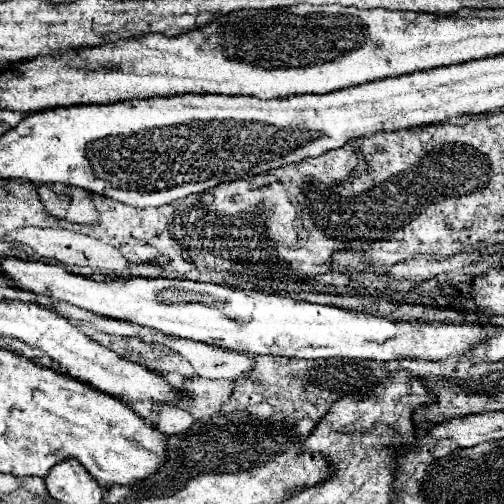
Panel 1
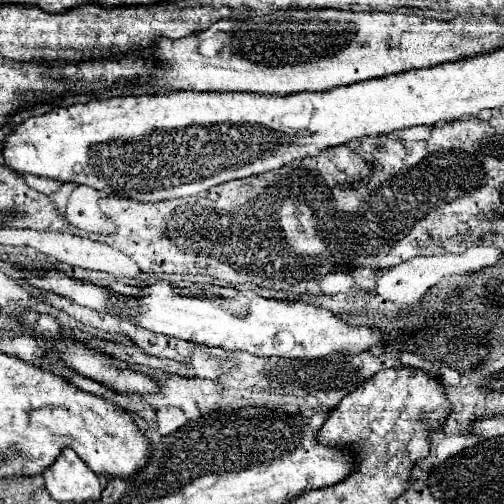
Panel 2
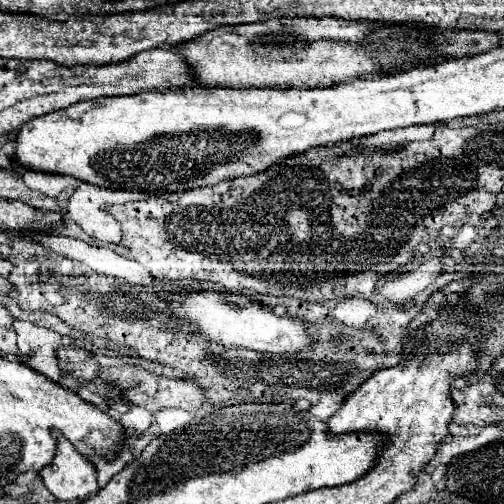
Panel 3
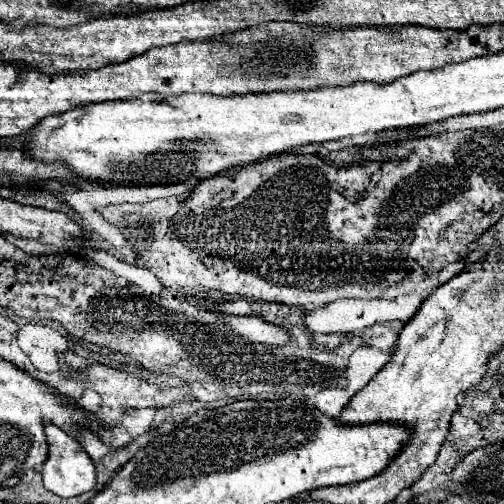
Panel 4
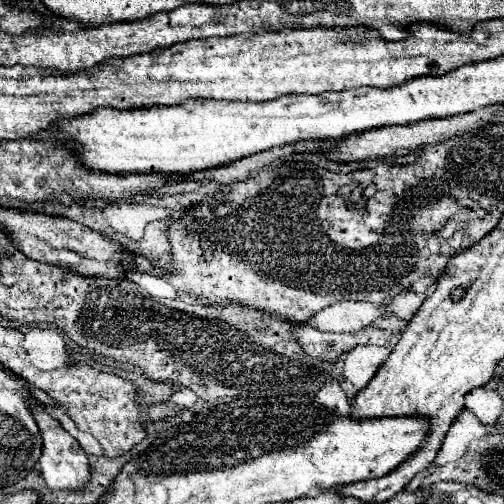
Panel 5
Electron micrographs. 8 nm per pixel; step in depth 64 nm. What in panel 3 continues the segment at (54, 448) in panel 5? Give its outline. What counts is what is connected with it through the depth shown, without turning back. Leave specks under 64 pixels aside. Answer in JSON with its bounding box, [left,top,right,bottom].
[40,430,98,500]

